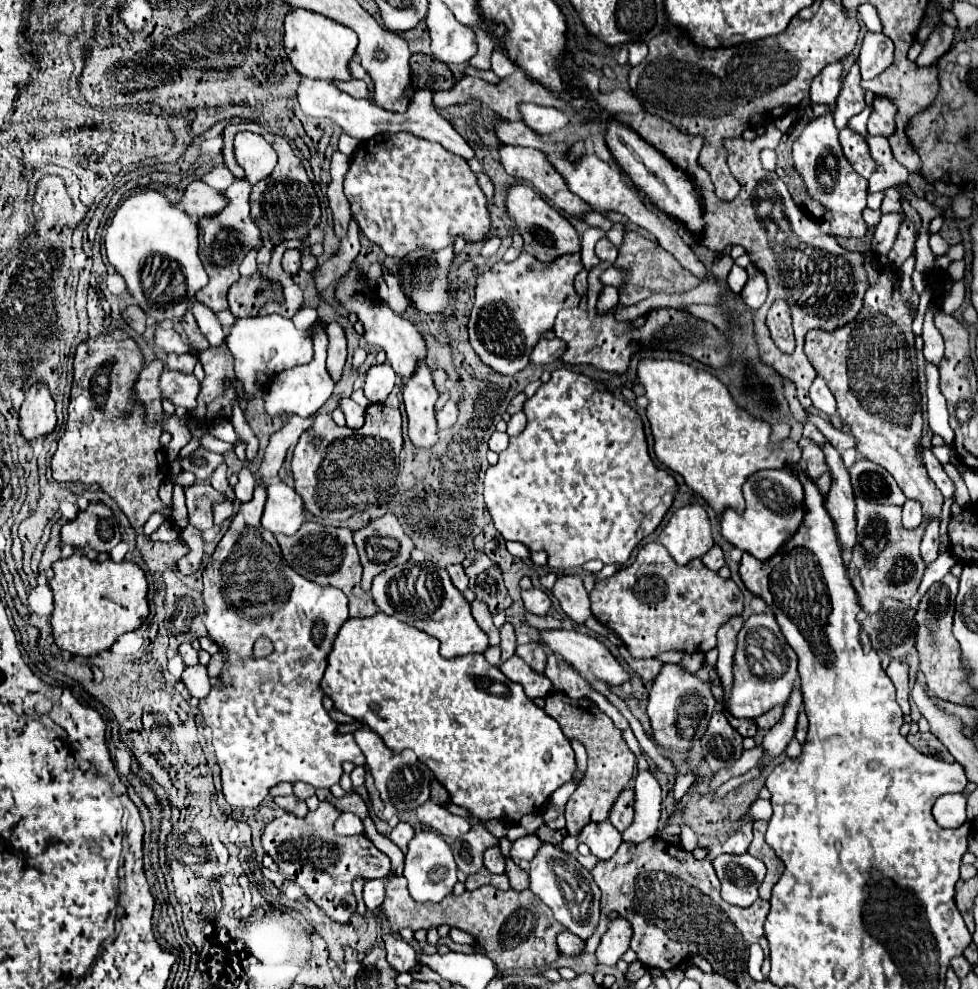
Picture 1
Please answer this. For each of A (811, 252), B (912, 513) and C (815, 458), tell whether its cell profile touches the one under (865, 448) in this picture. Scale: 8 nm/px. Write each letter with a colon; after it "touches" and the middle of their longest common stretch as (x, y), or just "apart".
A: touches (841, 325)
B: touches (920, 506)
C: apart

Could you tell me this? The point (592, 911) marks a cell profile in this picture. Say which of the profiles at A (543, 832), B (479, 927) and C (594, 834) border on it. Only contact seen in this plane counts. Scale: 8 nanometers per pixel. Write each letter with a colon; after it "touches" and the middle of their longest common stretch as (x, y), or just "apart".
A: touches (550, 842)
B: touches (548, 906)
C: touches (564, 849)

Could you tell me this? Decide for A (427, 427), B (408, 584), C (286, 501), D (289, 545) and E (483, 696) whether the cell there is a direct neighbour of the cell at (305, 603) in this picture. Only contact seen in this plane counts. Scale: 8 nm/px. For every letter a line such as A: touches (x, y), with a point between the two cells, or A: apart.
A: apart
B: apart
C: touches (262, 512)
D: touches (307, 578)
E: touches (328, 655)

